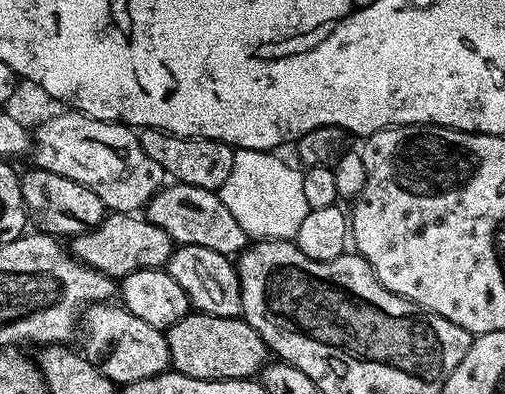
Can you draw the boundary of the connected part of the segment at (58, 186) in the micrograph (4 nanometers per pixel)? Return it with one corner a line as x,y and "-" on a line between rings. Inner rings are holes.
30,168
27,174
21,175
22,195
26,212
31,223
34,222
39,231
51,236
62,234
85,234
96,228
107,216
106,205
92,192
92,188
84,188
84,184
76,184
76,180
68,180
68,176
56,176
56,172
48,172

